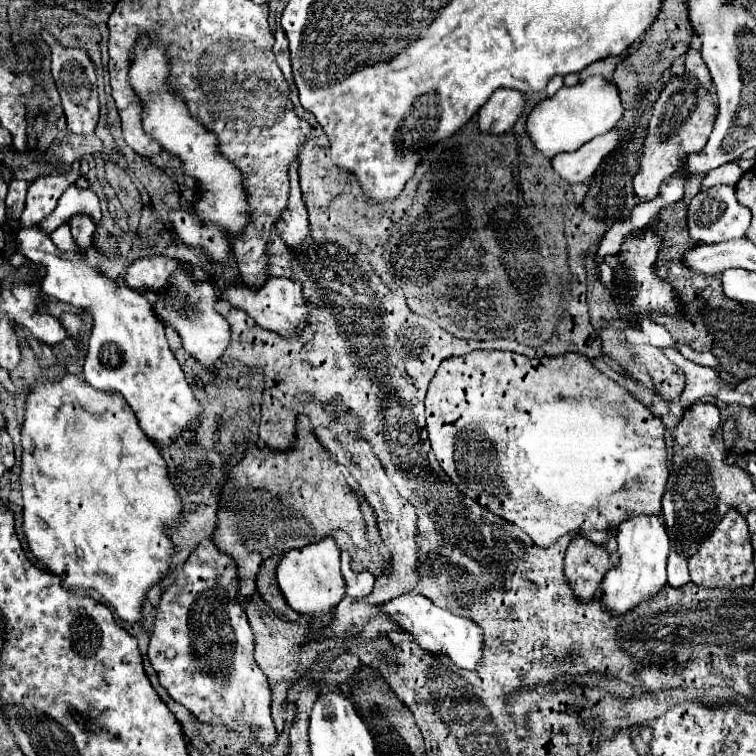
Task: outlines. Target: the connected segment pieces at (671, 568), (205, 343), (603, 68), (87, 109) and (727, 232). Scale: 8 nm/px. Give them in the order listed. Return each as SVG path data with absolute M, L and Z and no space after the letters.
M675 548L671 550L671 554L669 554L669 566L667 566L667 582L671 584L671 586L675 586L675 588L681 588L681 586L685 586L691 578L689 578L689 570L687 570L687 558L681 554L681 552L677 552Z
M181 268L175 272L175 278L171 278L171 290L167 290L167 294L159 294L155 302L159 318L169 322L173 330L177 330L177 334L183 338L183 348L207 366L213 366L213 362L219 360L231 340L227 320L213 310L217 300L219 298L211 282L195 282L195 278L191 278L191 274Z
M619 56L619 58L605 58L605 60L599 60L599 62L593 62L579 76L581 76L581 80L585 80L587 76L593 76L593 74L599 74L603 78L611 78L613 76L613 70L617 68L617 64L621 60L623 60L623 56Z
M45 38L51 46L51 74L57 84L61 104L67 116L67 128L75 134L93 134L97 120L99 120L99 100L97 100L97 76L91 58L87 56L85 48L63 48L61 44L51 44L51 38Z
M713 186L709 190L701 190L693 200L687 210L687 222L689 222L689 234L691 238L705 242L705 244L715 244L731 238L743 238L749 222L751 222L751 212L747 206L739 204L735 196L735 186Z

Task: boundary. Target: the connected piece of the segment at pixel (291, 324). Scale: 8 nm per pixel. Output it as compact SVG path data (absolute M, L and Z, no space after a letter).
M267 278L259 290L249 288L245 284L231 284L219 292L219 298L235 308L245 310L255 322L259 322L259 326L273 330L281 336L299 334L307 324L307 316L309 316L309 308L301 296L301 286L297 286L297 282L289 278Z

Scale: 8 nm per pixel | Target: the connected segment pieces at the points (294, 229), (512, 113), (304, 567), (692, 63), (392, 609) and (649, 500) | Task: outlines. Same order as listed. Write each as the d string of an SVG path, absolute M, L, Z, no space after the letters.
M293 160L289 164L289 184L291 184L291 192L289 192L289 204L287 210L283 210L281 218L275 222L275 230L281 236L281 240L289 246L295 248L303 242L303 238L307 236L307 208L303 206L303 198L301 198L301 190L299 190L299 174L297 174L297 166L299 162Z
M495 90L479 110L479 128L489 134L503 134L511 130L523 112L523 102L525 98L519 90Z
M325 536L323 540L315 542L315 544L307 544L303 548L295 548L283 554L281 562L277 564L277 584L287 600L287 604L303 614L309 614L311 620L311 632L319 632L327 620L317 620L321 618L323 612L329 612L333 606L337 606L343 598L343 590L345 590L345 582L339 570L339 548L335 546L331 536Z
M687 50L687 60L685 60L685 70L691 74L691 76L695 76L697 78L697 82L705 88L705 90L711 90L711 74L709 74L709 70L707 70L707 66L705 66L705 62L703 62L703 58L701 58L701 54L697 52L697 50Z
M405 592L405 594L381 604L379 610L383 610L423 650L445 652L457 666L467 668L467 670L477 666L477 662L481 658L481 648L483 648L483 630L479 630L479 626L473 620L461 618L443 608L437 608L429 598L425 598L421 594L413 594L413 592Z
M475 350L465 356L453 356L441 362L435 378L429 384L425 396L425 414L427 414L427 432L431 440L431 448L441 464L441 468L449 474L449 478L457 484L457 488L477 500L483 508L507 518L523 532L531 536L537 546L551 546L563 534L583 534L591 538L591 542L605 544L611 528L617 526L619 520L627 518L627 510L635 510L637 514L661 514L663 490L669 478L669 462L665 450L665 426L659 418L655 418L643 404L639 404L625 388L617 382L601 374L591 366L583 354L563 354L563 356L543 356L543 358L527 358L515 352L499 352L499 350Z

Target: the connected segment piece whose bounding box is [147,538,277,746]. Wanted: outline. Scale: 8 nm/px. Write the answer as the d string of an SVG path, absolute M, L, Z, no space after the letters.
M209 538L199 542L183 568L177 572L175 582L161 592L161 598L155 606L155 622L147 656L153 670L157 672L161 686L195 718L211 724L227 724L233 728L251 726L257 740L263 746L271 746L277 736L271 720L271 688L267 684L267 676L253 658L255 636L247 622L245 610L237 600L235 578L235 560L219 552Z

